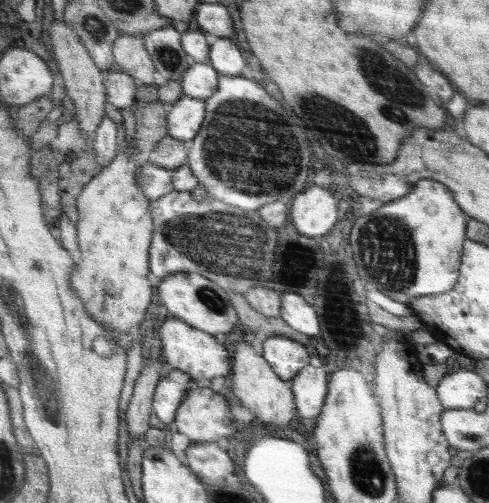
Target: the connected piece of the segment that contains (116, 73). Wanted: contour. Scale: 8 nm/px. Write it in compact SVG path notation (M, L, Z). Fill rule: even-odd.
M116 68L111 69L105 82L105 97L114 108L130 108L135 102L137 84L138 82L129 74Z

